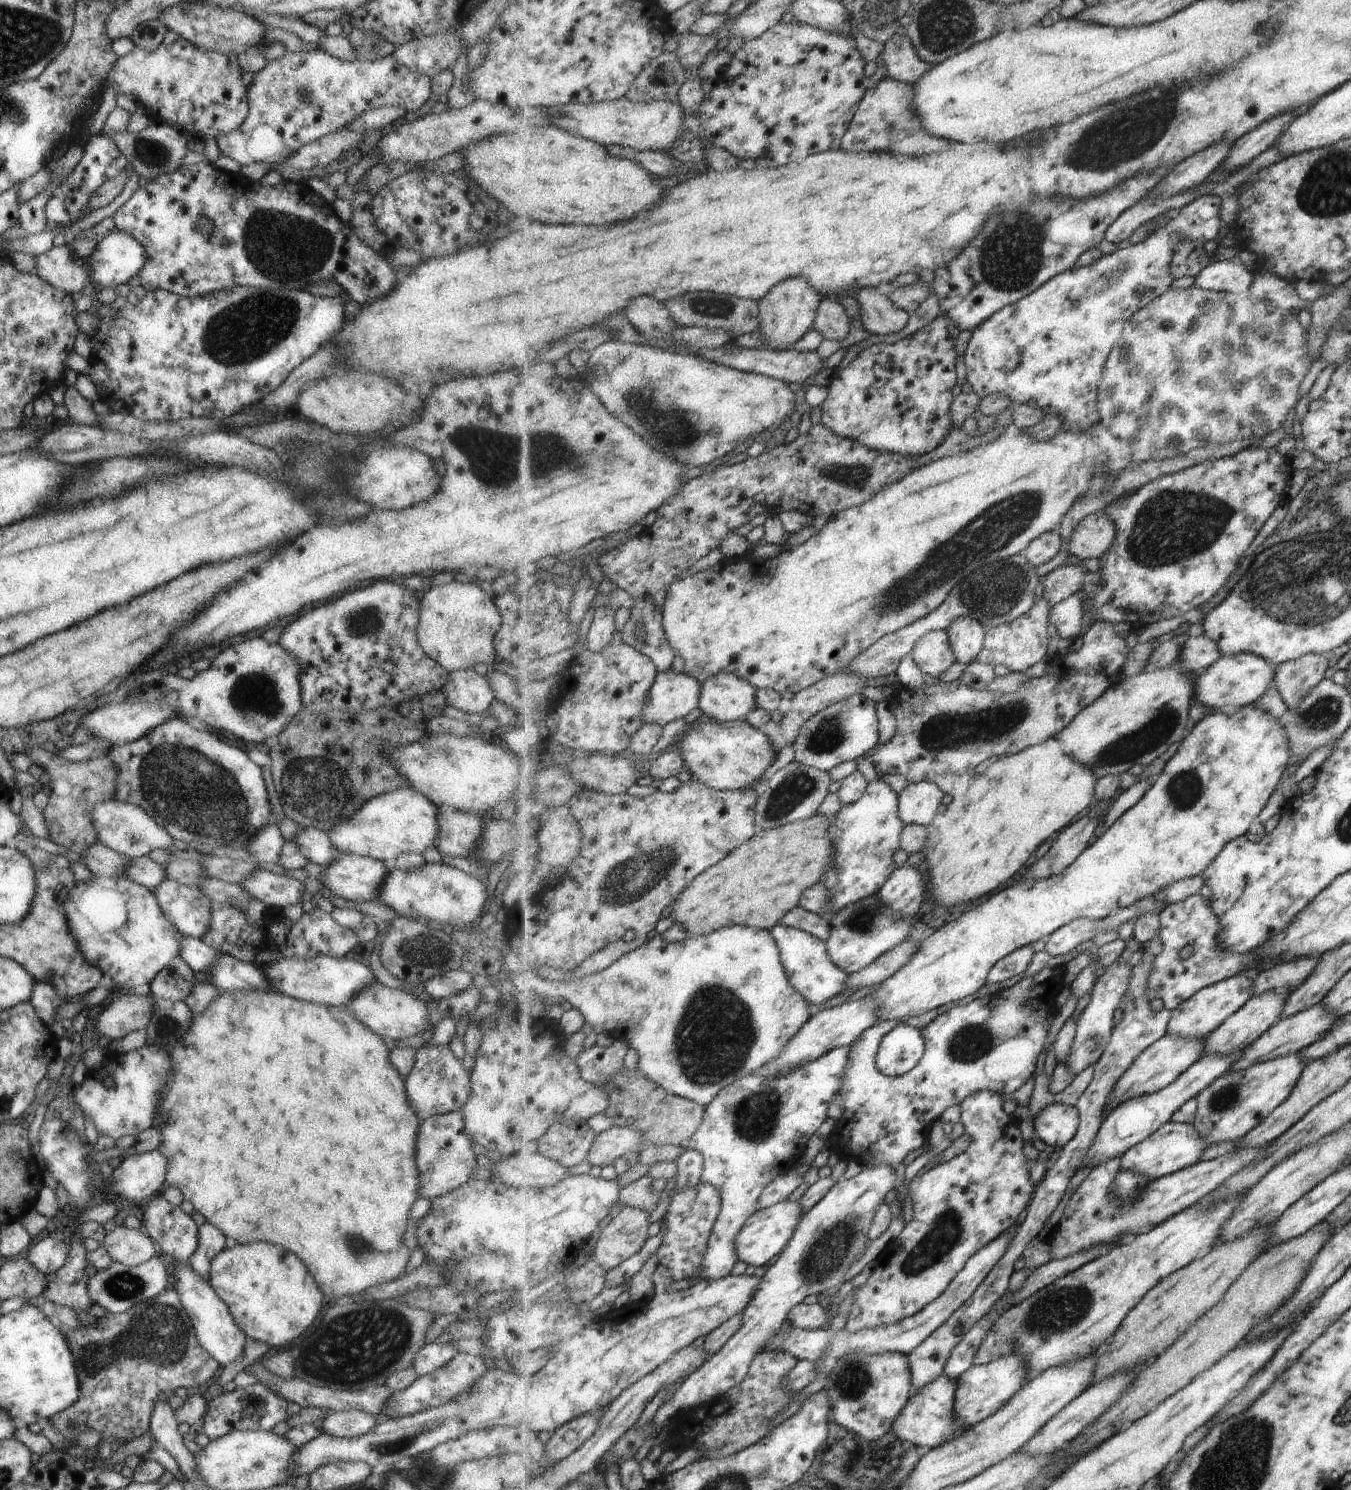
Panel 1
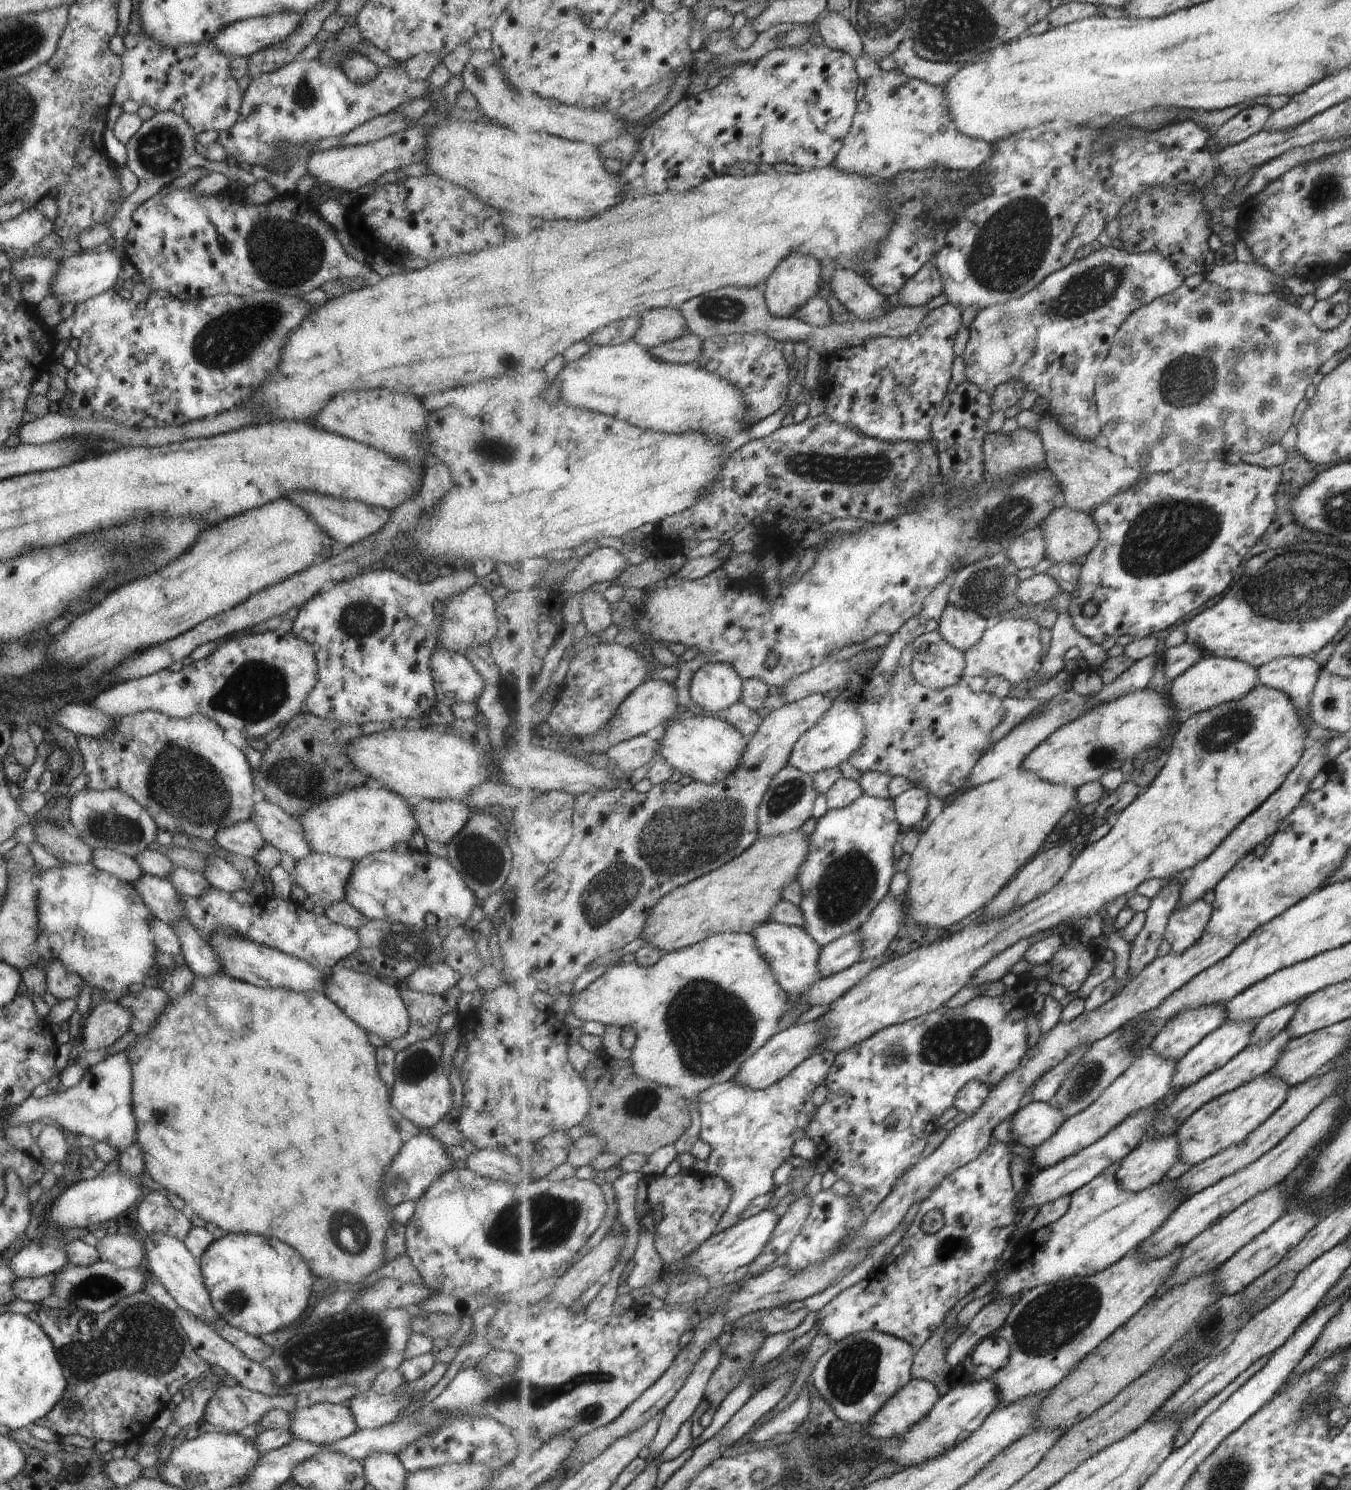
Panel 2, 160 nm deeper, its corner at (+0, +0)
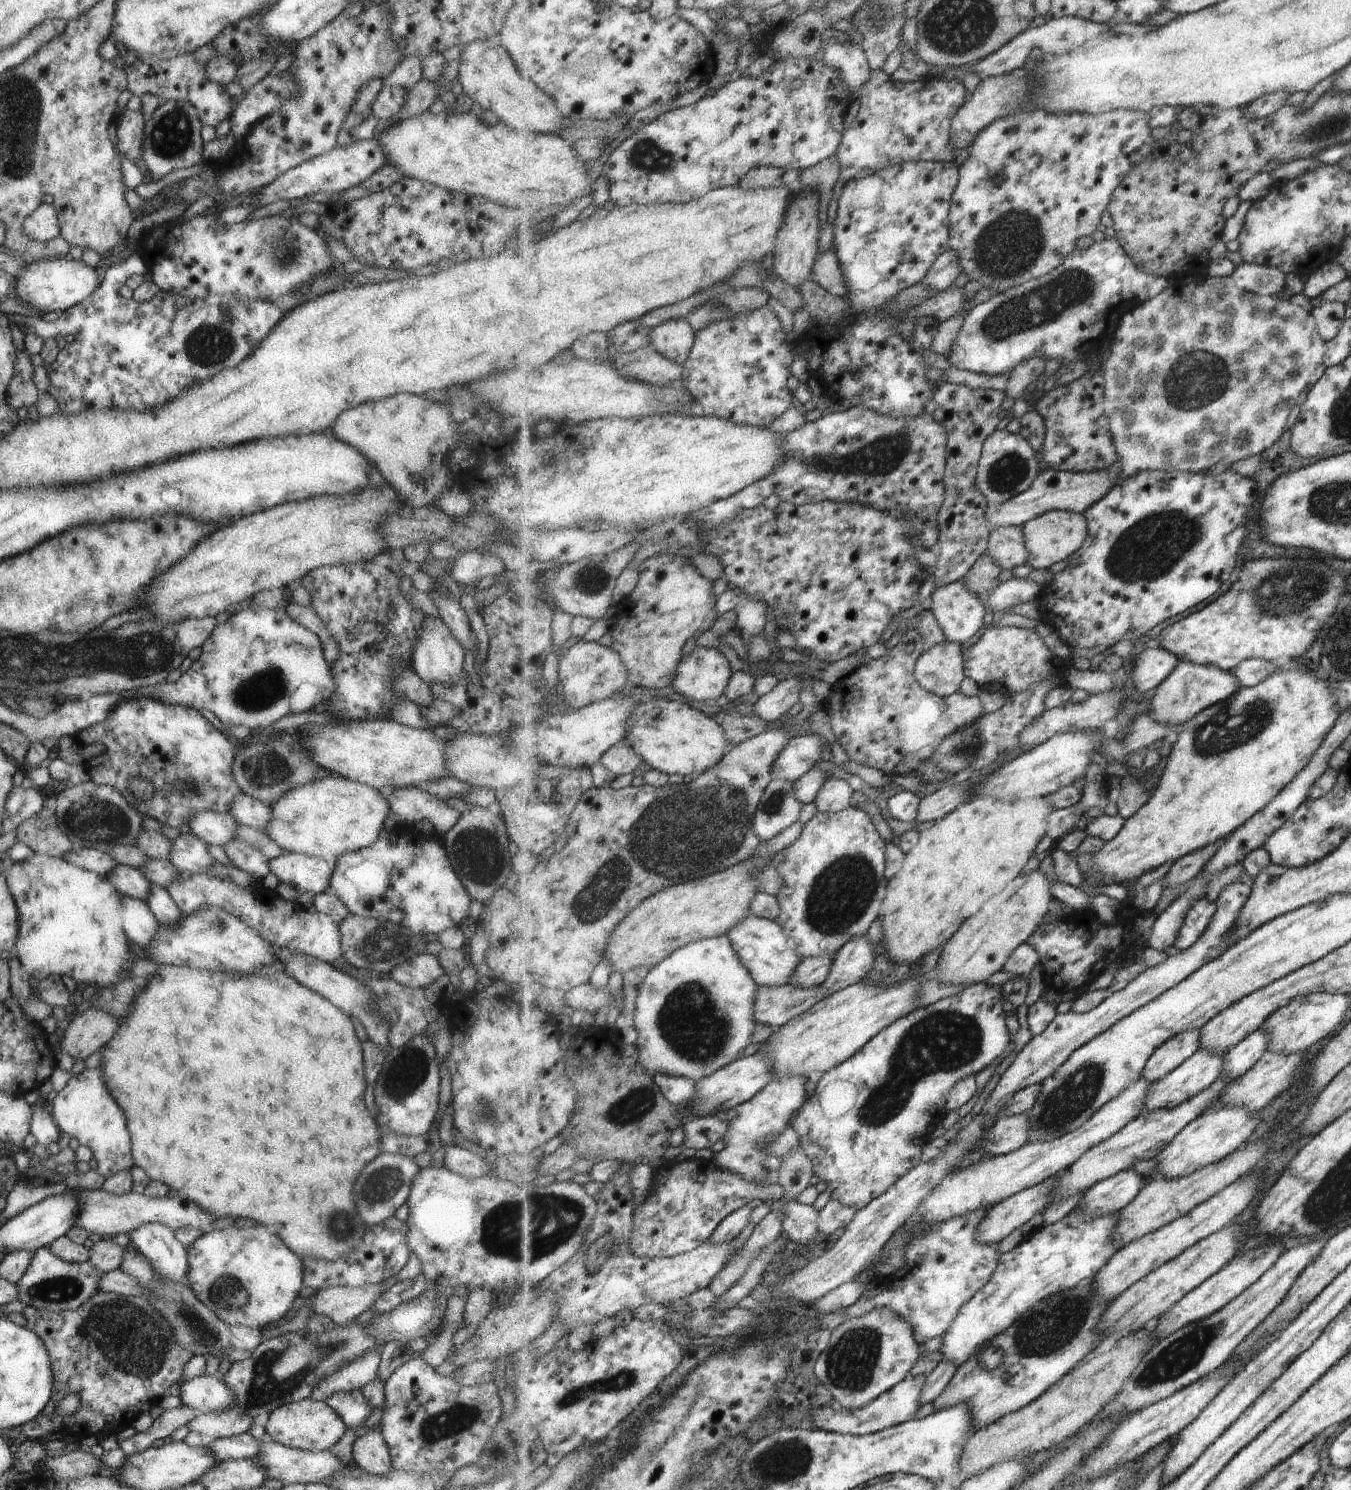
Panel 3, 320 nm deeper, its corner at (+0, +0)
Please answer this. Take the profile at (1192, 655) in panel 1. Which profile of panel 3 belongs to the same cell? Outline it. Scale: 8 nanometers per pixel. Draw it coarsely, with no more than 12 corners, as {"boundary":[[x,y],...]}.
{"boundary":[[1161,647],[1136,658],[1132,680],[1142,694],[1157,688],[1180,663]]}

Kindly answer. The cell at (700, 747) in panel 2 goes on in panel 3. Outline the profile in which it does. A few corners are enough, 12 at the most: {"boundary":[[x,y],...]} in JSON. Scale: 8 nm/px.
{"boundary":[[656,693],[625,741],[651,768],[701,774],[732,747],[719,722]]}

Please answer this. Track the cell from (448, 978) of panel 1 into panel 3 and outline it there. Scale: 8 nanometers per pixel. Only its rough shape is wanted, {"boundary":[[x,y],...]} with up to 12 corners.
{"boundary":[[421,952],[393,966],[387,976],[416,989],[429,986],[444,970]]}

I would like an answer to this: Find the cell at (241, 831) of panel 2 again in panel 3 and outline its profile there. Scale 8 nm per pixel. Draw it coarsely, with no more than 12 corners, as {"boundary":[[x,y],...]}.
{"boundary":[[197,811],[186,820],[190,833],[206,845],[233,839],[229,813]]}

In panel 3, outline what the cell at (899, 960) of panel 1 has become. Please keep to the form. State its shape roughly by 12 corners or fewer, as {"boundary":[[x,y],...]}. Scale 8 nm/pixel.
{"boundary":[[762,986],[754,1021],[776,1029],[822,998],[822,986]]}

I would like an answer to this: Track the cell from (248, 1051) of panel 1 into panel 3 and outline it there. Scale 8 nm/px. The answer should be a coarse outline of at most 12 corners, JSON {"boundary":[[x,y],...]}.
{"boundary":[[161,965],[99,1049],[132,1164],[332,1261],[380,1153],[347,1014]]}

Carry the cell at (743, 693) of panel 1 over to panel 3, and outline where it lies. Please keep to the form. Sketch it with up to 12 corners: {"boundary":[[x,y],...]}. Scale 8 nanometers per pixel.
{"boundary":[[718,650],[685,655],[670,690],[713,703],[734,676]]}

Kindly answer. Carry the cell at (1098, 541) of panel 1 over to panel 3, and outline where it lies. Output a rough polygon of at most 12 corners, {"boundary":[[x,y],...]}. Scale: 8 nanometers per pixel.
{"boundary":[[1049,511],[1021,525],[1026,564],[1069,559],[1089,534],[1084,514]]}

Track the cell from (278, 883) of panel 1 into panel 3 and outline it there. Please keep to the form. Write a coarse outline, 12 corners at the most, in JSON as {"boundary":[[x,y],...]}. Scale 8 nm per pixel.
{"boundary":[[191,833],[168,842],[177,871],[205,872],[215,861]]}

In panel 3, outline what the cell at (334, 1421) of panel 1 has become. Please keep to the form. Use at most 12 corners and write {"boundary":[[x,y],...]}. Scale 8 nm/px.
{"boundary":[[323,1401],[274,1408],[265,1437],[319,1452],[347,1428]]}

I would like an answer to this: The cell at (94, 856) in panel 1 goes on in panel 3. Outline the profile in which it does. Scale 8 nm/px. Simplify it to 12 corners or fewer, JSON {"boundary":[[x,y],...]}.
{"boundary":[[44,804],[15,831],[34,853],[61,857],[71,849],[56,823],[54,807]]}

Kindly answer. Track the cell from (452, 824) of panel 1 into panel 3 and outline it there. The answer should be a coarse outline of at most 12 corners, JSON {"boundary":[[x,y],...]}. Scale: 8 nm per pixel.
{"boundary":[[413,785],[386,801],[400,822],[427,819],[438,837],[460,815]]}

